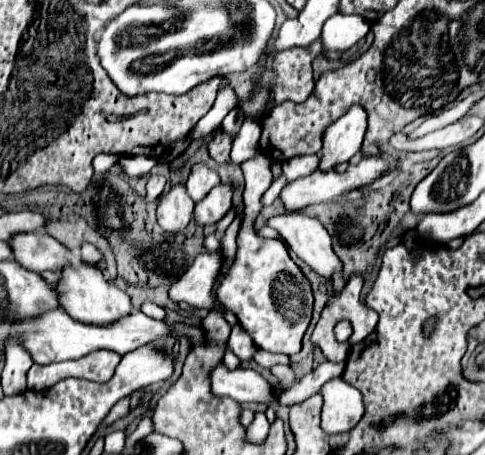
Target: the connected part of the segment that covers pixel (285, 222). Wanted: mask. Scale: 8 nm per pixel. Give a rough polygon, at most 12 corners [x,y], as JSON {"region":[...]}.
{"region":[[304,214],[270,218],[288,248],[322,278],[342,274],[330,234]]}

